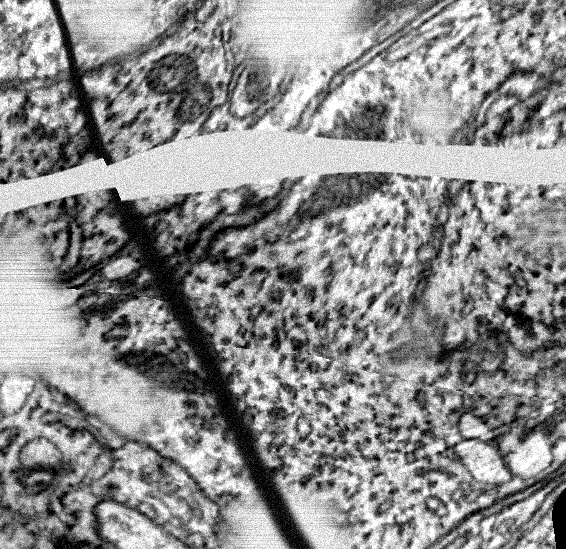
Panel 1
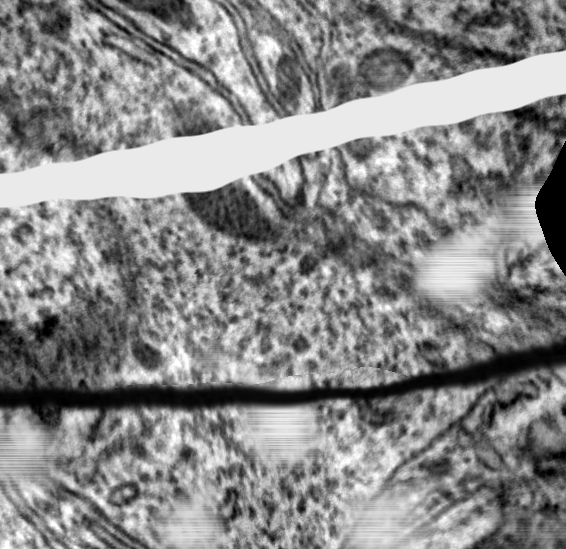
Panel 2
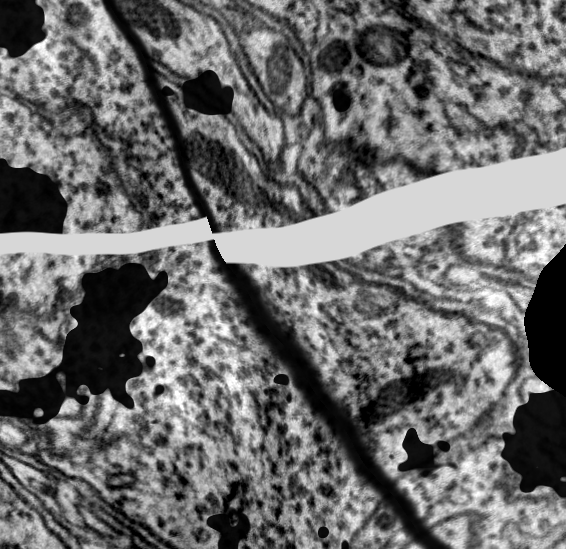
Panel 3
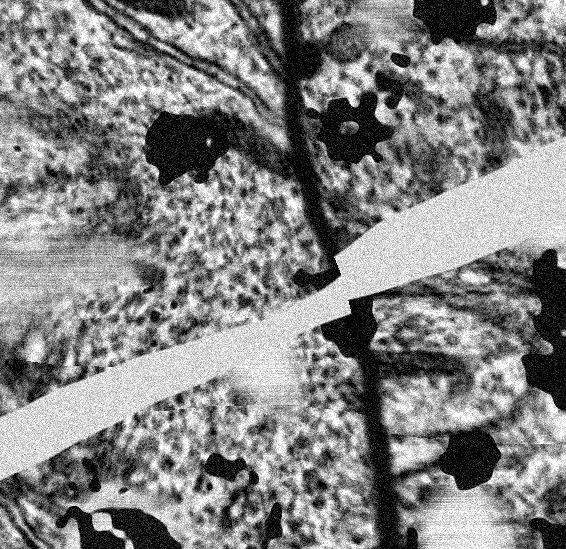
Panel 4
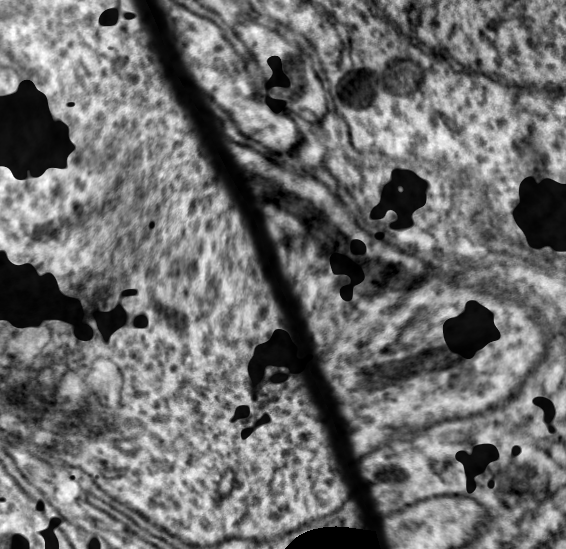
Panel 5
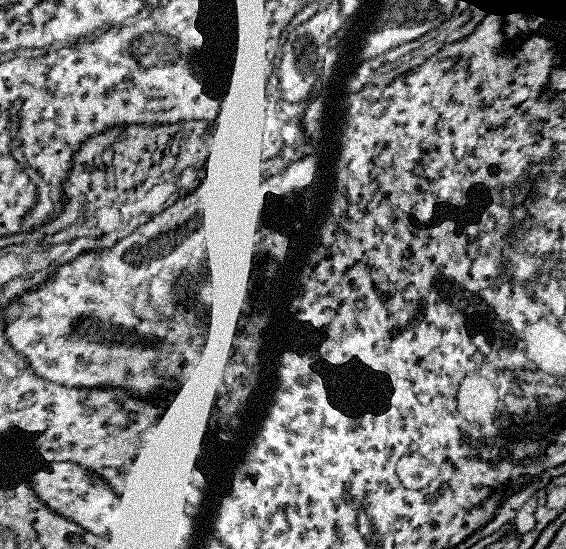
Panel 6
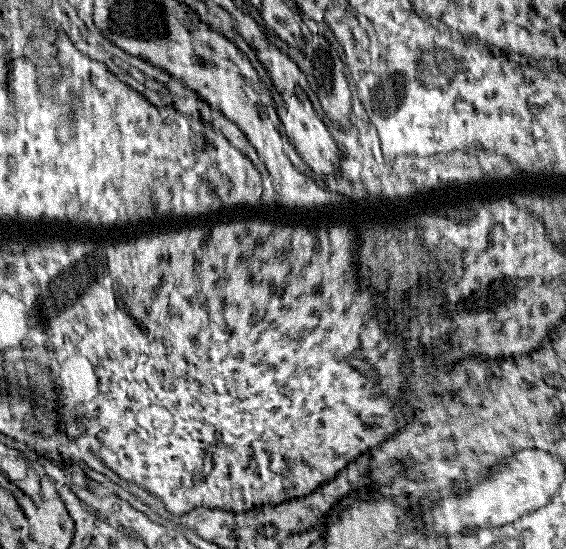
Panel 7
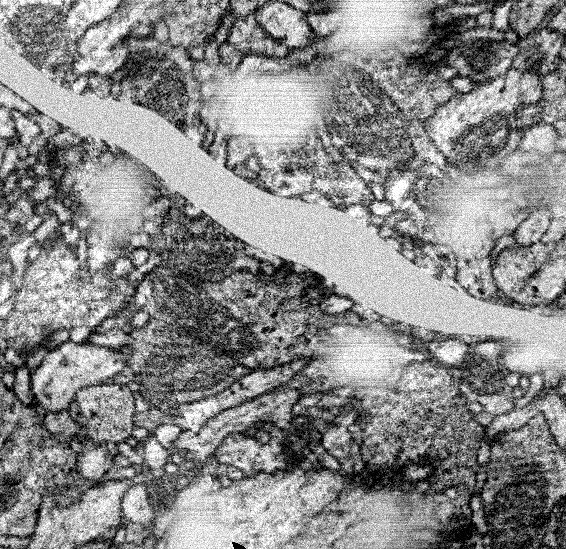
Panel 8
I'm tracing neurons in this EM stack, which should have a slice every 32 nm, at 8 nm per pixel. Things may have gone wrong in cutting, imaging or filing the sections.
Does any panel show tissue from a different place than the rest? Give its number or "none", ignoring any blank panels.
8

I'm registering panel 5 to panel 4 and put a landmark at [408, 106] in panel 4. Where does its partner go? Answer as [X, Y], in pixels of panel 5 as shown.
[453, 146]

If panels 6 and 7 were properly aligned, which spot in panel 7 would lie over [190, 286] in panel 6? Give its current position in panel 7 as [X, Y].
[411, 250]

